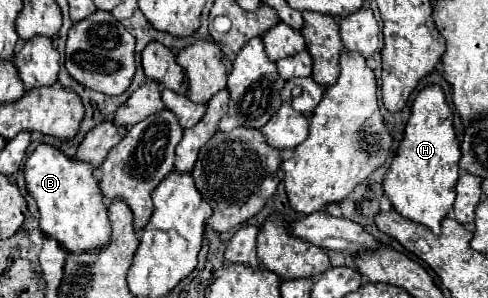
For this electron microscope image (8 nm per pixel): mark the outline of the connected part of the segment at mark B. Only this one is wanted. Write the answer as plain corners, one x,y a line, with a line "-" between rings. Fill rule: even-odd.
39,145
25,161
25,183
39,207
39,227
45,237
61,243
67,253
105,249
111,237
111,225
91,165
69,159
49,145

